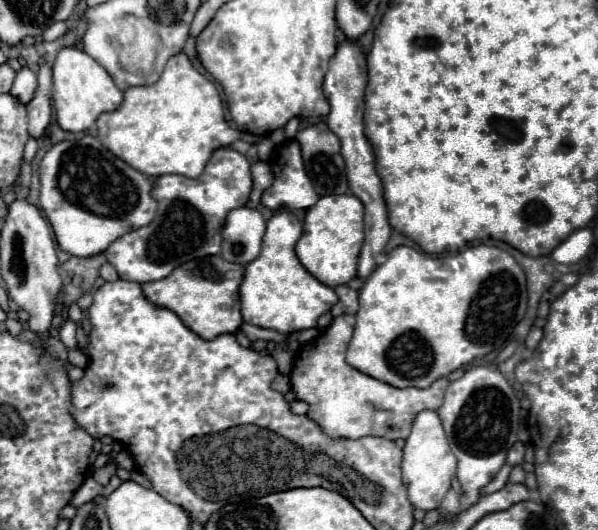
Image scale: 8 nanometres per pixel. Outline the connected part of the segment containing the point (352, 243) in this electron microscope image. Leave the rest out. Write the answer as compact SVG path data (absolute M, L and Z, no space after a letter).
M353 194L323 196L307 210L303 236L299 238L295 252L301 264L323 284L335 288L347 284L357 274L357 258L363 246L363 204Z

